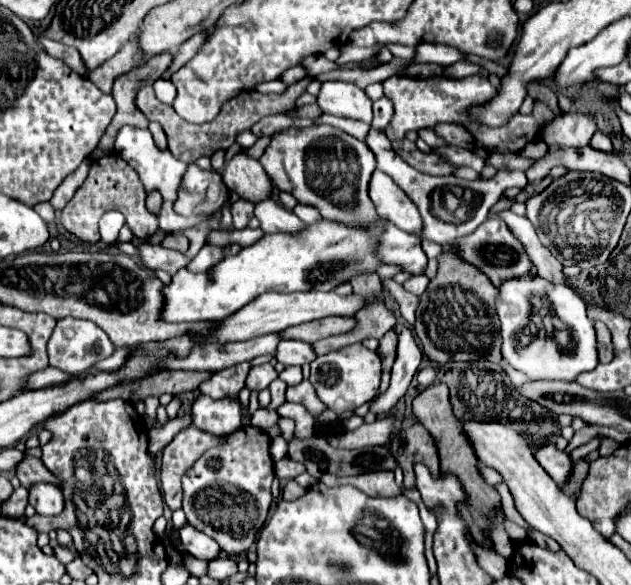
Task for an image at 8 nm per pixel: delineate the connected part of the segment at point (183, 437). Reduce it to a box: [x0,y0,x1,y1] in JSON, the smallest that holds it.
[160,428,220,510]

